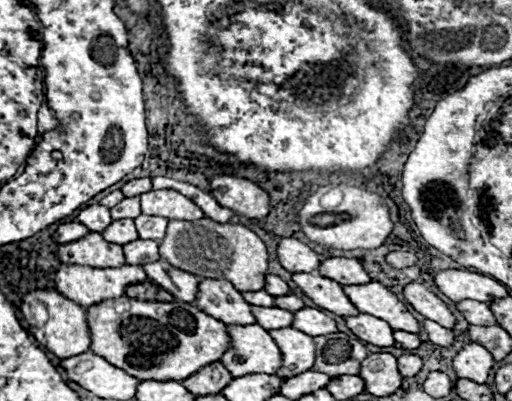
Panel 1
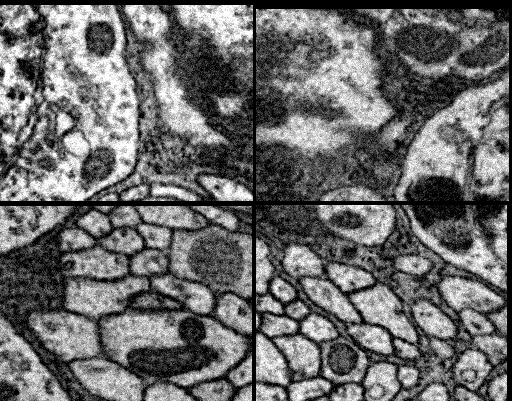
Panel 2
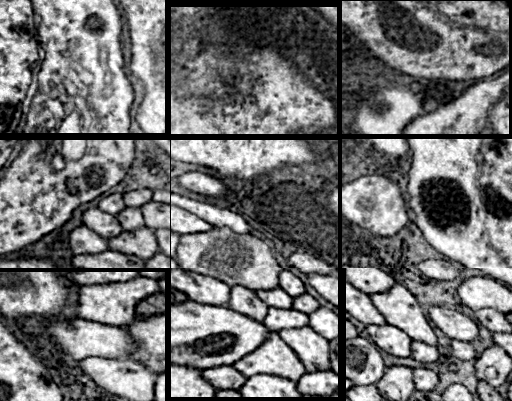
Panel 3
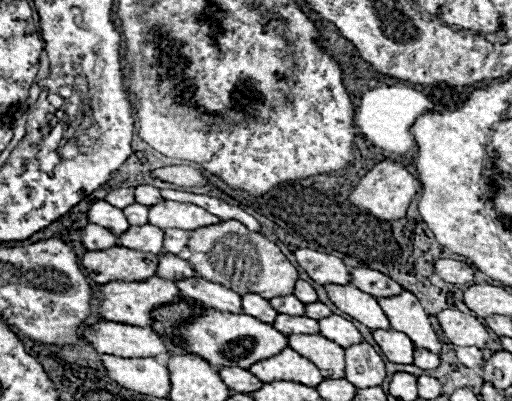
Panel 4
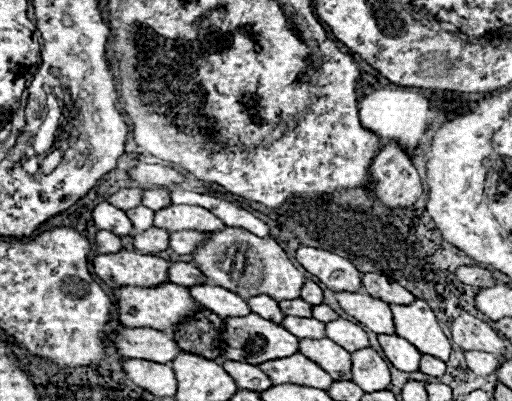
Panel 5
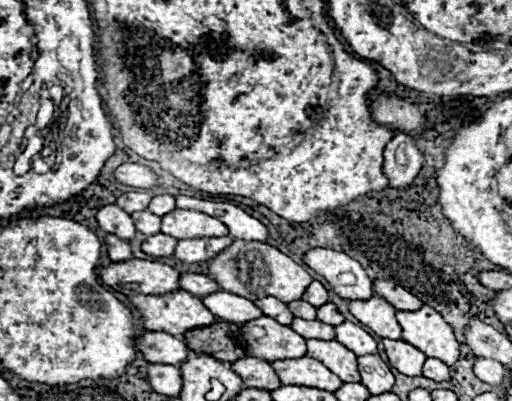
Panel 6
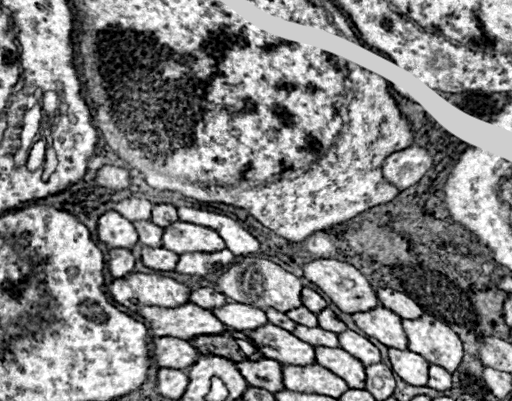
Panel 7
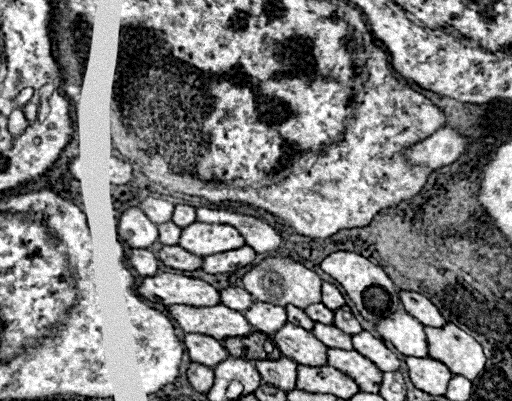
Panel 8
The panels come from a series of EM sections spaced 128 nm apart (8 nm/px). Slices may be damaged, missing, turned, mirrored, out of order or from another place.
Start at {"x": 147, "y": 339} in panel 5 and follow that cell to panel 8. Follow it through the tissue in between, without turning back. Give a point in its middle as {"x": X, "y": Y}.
{"x": 202, "y": 348}

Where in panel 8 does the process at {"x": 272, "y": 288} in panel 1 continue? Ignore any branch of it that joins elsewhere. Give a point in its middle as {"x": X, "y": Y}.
{"x": 330, "y": 294}

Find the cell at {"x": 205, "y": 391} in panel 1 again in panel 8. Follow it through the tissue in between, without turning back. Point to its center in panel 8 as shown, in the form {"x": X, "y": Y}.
{"x": 284, "y": 373}

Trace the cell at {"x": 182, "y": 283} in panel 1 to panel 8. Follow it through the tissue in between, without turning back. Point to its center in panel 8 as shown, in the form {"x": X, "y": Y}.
{"x": 268, "y": 319}

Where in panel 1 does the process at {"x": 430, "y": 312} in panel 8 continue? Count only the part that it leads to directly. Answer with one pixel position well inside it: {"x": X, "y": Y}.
{"x": 344, "y": 271}

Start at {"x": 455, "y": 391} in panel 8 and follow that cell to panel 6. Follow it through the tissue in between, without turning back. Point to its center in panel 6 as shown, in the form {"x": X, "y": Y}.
{"x": 437, "y": 370}

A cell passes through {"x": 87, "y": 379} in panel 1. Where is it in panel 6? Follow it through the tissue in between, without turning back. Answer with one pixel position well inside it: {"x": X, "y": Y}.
{"x": 167, "y": 379}

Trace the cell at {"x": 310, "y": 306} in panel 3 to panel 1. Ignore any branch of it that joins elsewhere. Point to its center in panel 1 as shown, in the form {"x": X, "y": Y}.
{"x": 291, "y": 302}

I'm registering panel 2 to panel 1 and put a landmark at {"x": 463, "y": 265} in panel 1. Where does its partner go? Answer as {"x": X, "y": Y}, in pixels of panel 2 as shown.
{"x": 456, "y": 268}

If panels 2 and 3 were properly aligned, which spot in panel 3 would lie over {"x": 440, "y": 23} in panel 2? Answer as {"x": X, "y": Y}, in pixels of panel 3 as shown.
{"x": 440, "y": 14}

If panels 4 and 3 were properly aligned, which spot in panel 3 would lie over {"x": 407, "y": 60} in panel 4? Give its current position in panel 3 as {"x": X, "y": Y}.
{"x": 403, "y": 60}

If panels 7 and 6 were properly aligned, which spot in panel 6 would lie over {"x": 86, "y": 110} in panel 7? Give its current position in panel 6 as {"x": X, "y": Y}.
{"x": 90, "y": 105}

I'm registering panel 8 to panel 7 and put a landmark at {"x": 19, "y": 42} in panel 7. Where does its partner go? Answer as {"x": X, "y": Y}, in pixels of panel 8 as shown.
{"x": 10, "y": 35}

